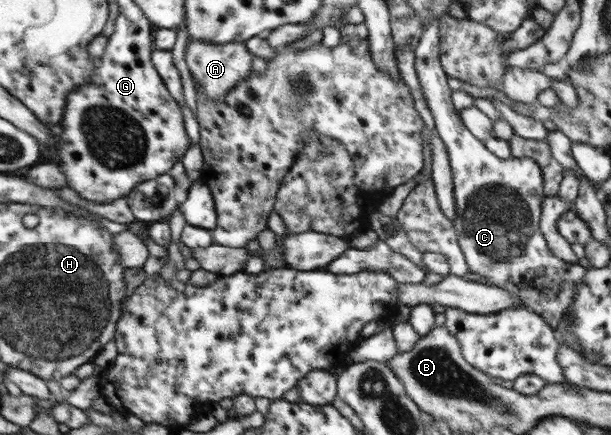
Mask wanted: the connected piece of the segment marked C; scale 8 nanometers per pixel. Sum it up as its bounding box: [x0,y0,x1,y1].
[414,16,583,327]

